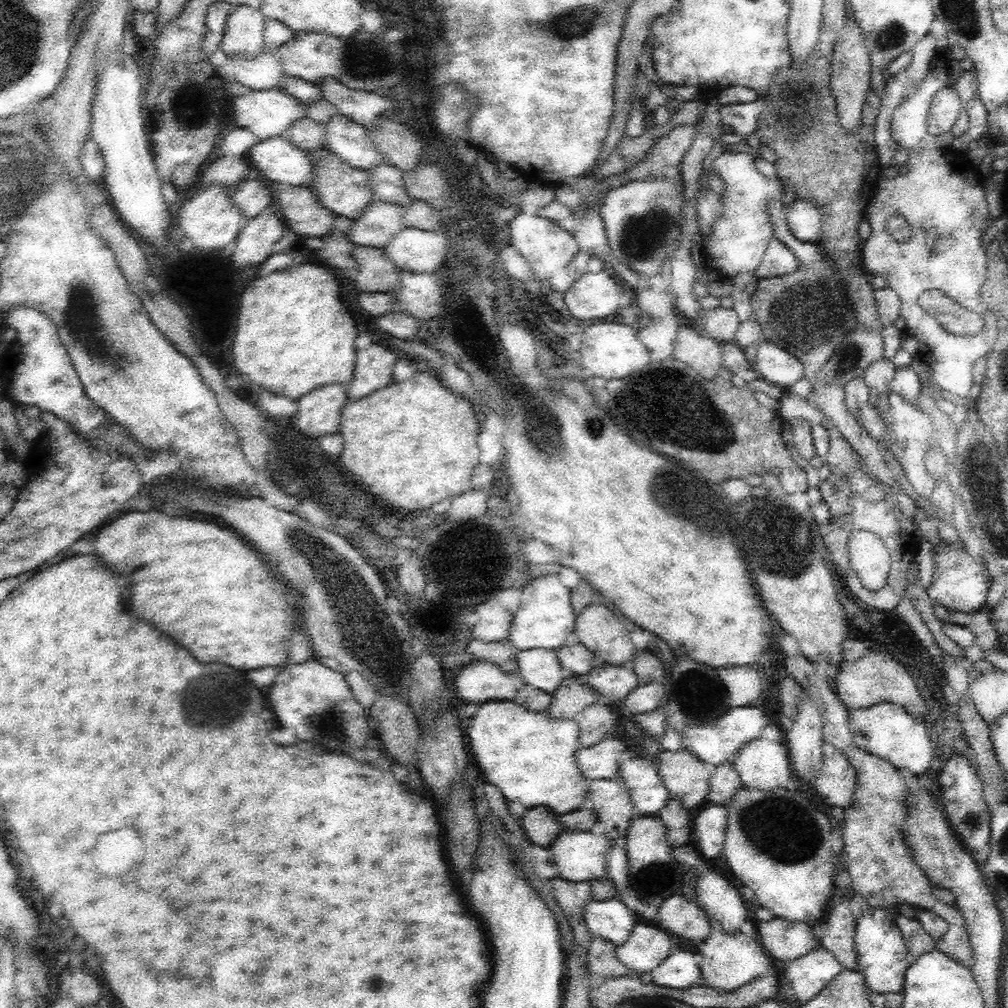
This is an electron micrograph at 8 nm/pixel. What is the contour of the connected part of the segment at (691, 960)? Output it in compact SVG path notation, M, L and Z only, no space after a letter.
M678 948L670 954L656 970L646 974L652 984L664 988L692 988L700 984L700 956L692 952L680 952Z

